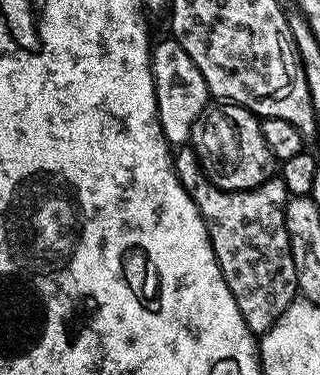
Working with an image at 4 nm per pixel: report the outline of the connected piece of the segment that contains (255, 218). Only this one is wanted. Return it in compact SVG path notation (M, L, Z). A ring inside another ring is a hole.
M190 145L177 148L174 171L210 229L212 249L224 273L224 281L228 281L228 289L232 289L248 329L260 337L272 329L280 313L284 313L299 294L294 254L286 228L288 194L284 181L275 177L251 191L225 191L208 181Z

